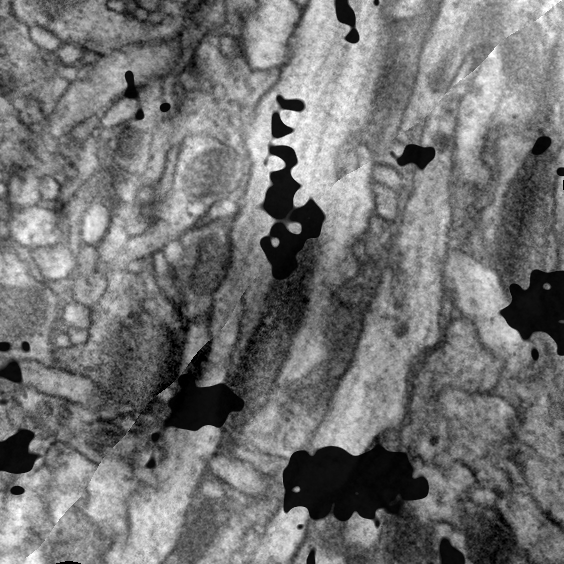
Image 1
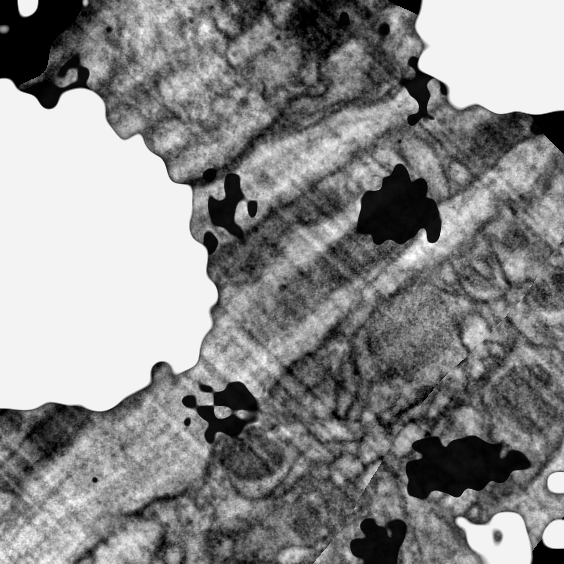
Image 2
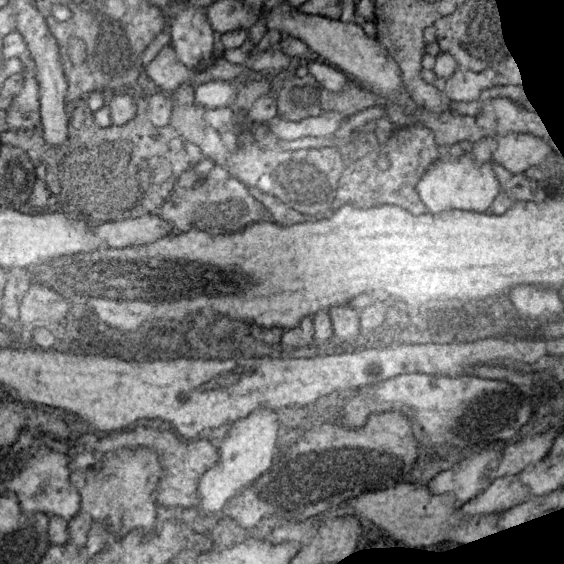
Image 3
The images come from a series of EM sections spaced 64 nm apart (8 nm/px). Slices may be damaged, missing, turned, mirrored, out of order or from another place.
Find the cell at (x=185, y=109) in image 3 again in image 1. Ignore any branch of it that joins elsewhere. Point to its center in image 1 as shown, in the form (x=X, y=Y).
(x=142, y=247)

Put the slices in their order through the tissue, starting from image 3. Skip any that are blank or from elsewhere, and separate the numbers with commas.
3, 1, 2

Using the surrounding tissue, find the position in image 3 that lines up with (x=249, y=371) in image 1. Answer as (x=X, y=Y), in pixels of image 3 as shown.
(x=90, y=270)

